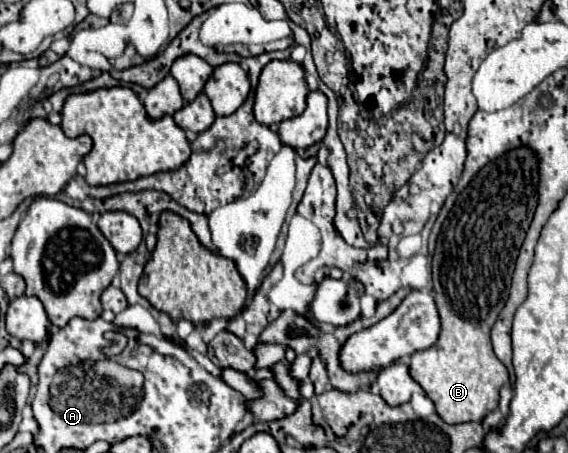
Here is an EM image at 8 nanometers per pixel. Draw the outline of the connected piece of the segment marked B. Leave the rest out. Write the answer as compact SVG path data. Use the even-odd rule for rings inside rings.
M519 146L503 156L495 158L479 170L479 174L467 184L467 188L457 196L453 210L443 222L441 234L437 238L437 248L433 254L433 290L437 290L437 308L441 314L441 334L437 340L439 348L427 348L411 356L409 370L413 378L421 384L425 394L435 402L437 414L447 424L461 422L481 422L499 404L499 390L509 382L509 370L503 362L497 362L493 354L489 332L495 324L505 300L509 296L511 278L515 270L515 260L519 248L525 240L527 228L533 220L535 208L539 204L539 156L529 146Z

